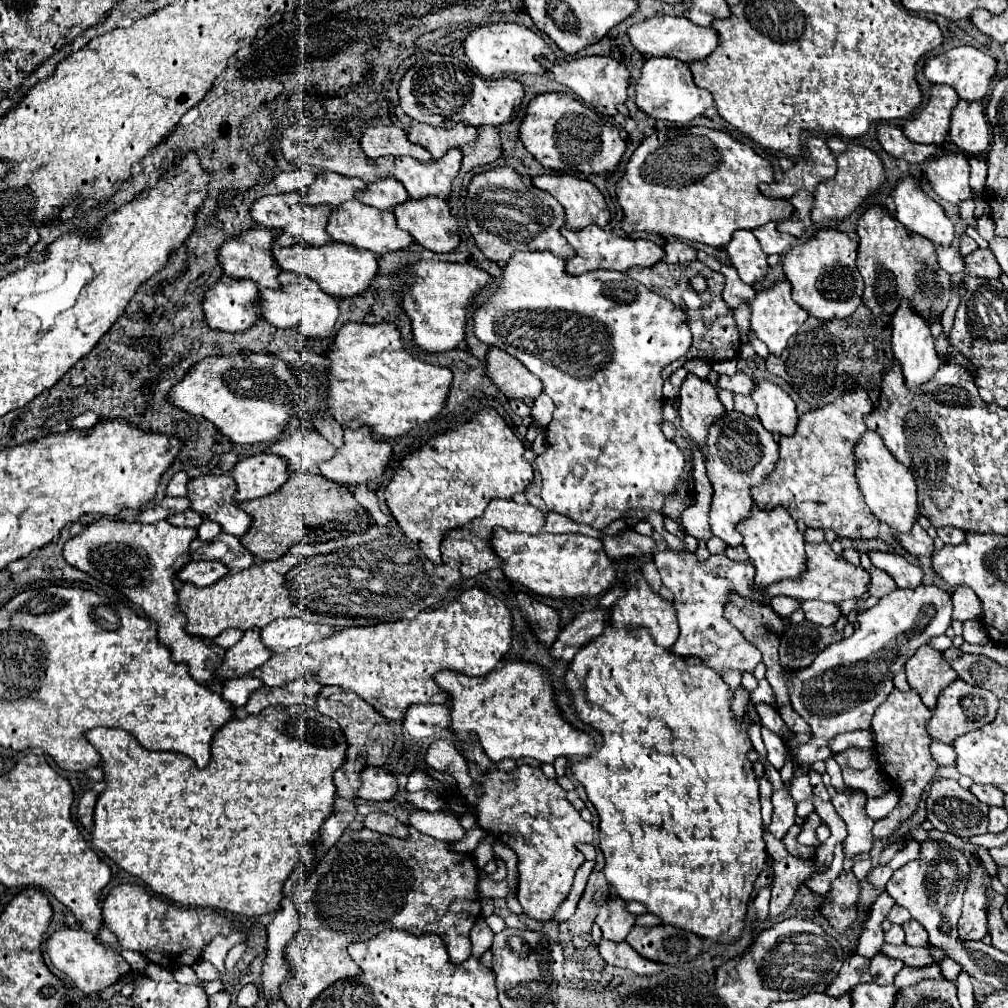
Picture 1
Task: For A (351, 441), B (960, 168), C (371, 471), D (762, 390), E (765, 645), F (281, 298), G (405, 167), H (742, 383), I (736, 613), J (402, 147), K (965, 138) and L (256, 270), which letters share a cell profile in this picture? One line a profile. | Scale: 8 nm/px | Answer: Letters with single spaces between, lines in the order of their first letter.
A C
B
D
E I
F
G
H
J
K
L

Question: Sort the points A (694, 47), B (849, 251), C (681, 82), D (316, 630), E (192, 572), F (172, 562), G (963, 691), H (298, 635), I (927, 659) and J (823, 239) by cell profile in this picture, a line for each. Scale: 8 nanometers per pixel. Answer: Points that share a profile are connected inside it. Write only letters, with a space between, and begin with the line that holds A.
A
B J
C
D H
E
F
G
I

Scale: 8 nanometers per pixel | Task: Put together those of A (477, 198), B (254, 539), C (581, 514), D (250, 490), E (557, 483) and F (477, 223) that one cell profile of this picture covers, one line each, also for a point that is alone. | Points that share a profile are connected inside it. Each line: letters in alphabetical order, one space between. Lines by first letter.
A F
B
C E
D

